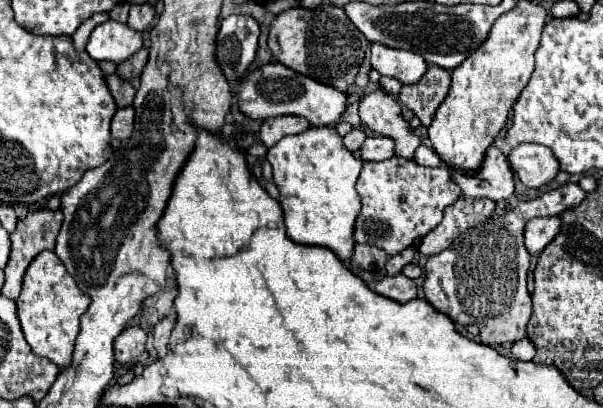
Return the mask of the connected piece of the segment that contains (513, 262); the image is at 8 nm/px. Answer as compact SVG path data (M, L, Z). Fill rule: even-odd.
M564 183L558 189L518 203L502 217L492 217L484 225L468 229L448 249L426 263L424 295L454 323L464 327L478 325L482 343L514 343L526 337L526 325L532 315L532 301L526 289L526 271L530 255L522 243L524 227L534 217L554 217L564 209L576 207L586 193L576 183Z

